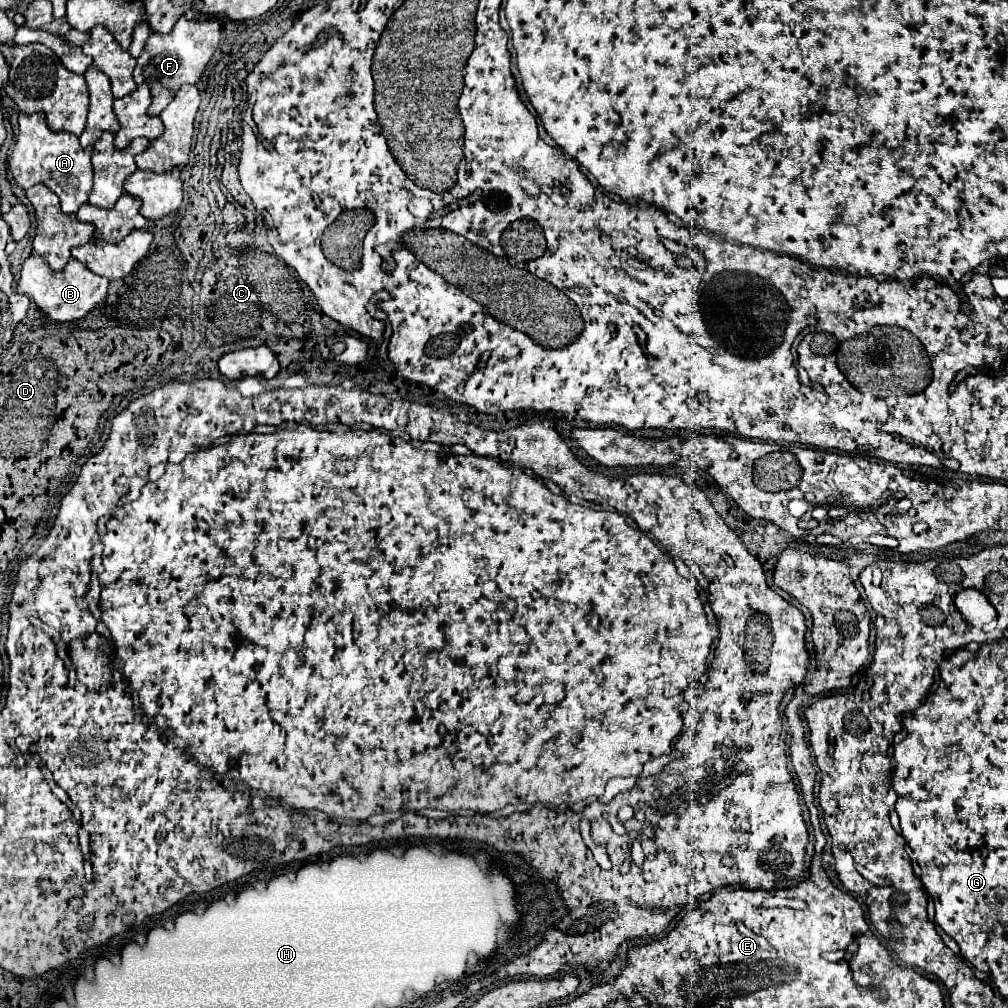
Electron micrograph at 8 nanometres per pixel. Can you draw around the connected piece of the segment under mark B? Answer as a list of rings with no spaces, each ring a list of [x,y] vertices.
[[[30,254],[22,264],[22,276],[18,280],[18,290],[34,300],[38,310],[56,322],[74,322],[84,318],[90,310],[94,310],[106,298],[108,280],[90,272],[86,264],[78,260],[70,260],[64,270],[56,272],[48,266],[48,262],[36,254]]]

